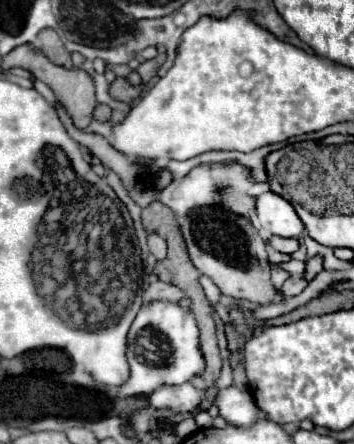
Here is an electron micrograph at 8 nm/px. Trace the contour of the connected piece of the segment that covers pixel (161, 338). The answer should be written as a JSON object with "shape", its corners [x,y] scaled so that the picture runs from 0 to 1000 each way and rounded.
{"shape":[[[438,676],[398,689],[364,757],[359,806],[370,820],[370,851],[336,874],[302,874],[308,892],[421,892],[455,869],[506,869],[579,833],[579,806],[562,779],[562,734],[534,694],[500,680]]]}

